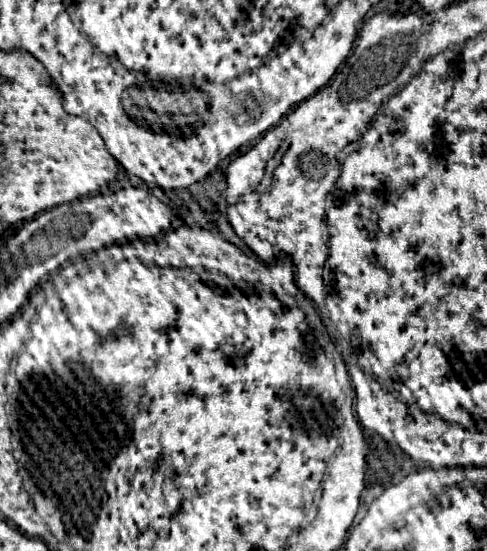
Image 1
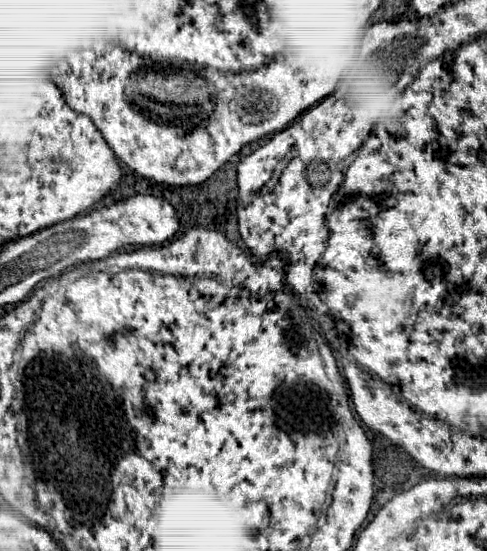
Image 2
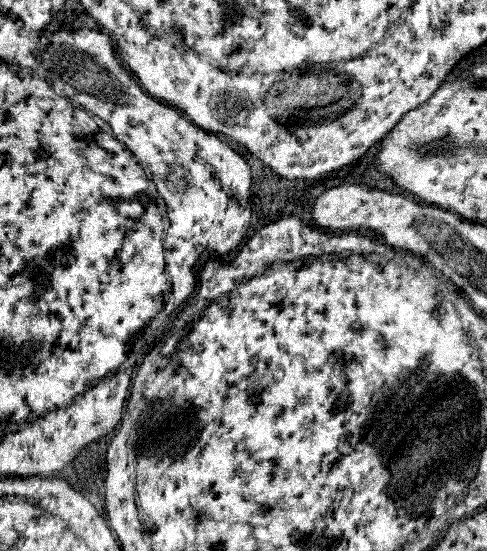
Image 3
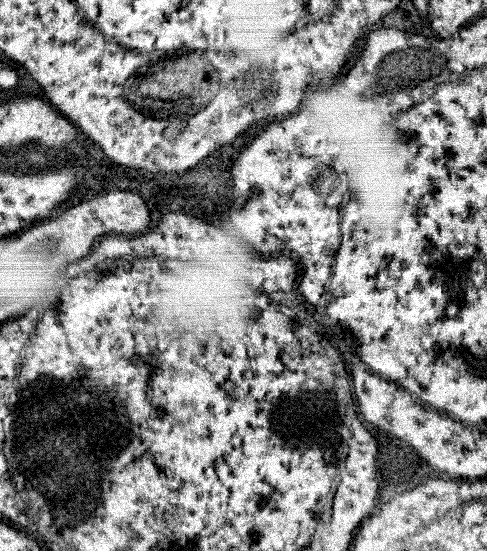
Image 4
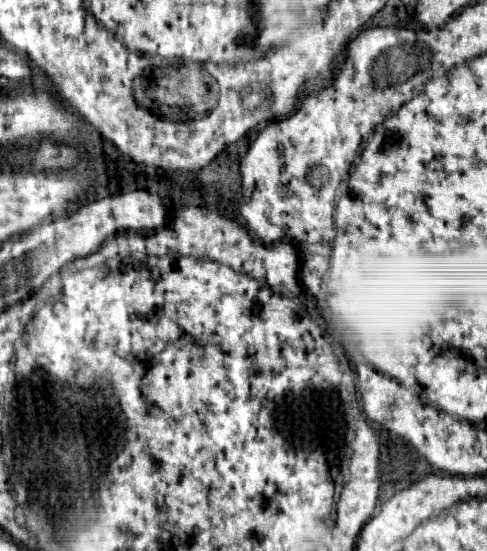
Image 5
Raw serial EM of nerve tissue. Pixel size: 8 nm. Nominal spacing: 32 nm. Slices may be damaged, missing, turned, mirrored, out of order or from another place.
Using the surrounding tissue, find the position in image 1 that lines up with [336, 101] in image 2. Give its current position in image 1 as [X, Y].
[332, 93]

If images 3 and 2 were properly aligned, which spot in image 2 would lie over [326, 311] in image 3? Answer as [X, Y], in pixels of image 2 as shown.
[159, 325]

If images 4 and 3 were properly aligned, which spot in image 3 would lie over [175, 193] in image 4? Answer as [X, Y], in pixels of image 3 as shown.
[290, 195]

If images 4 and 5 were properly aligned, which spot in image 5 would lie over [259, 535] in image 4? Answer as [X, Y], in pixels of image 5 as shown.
[263, 535]

